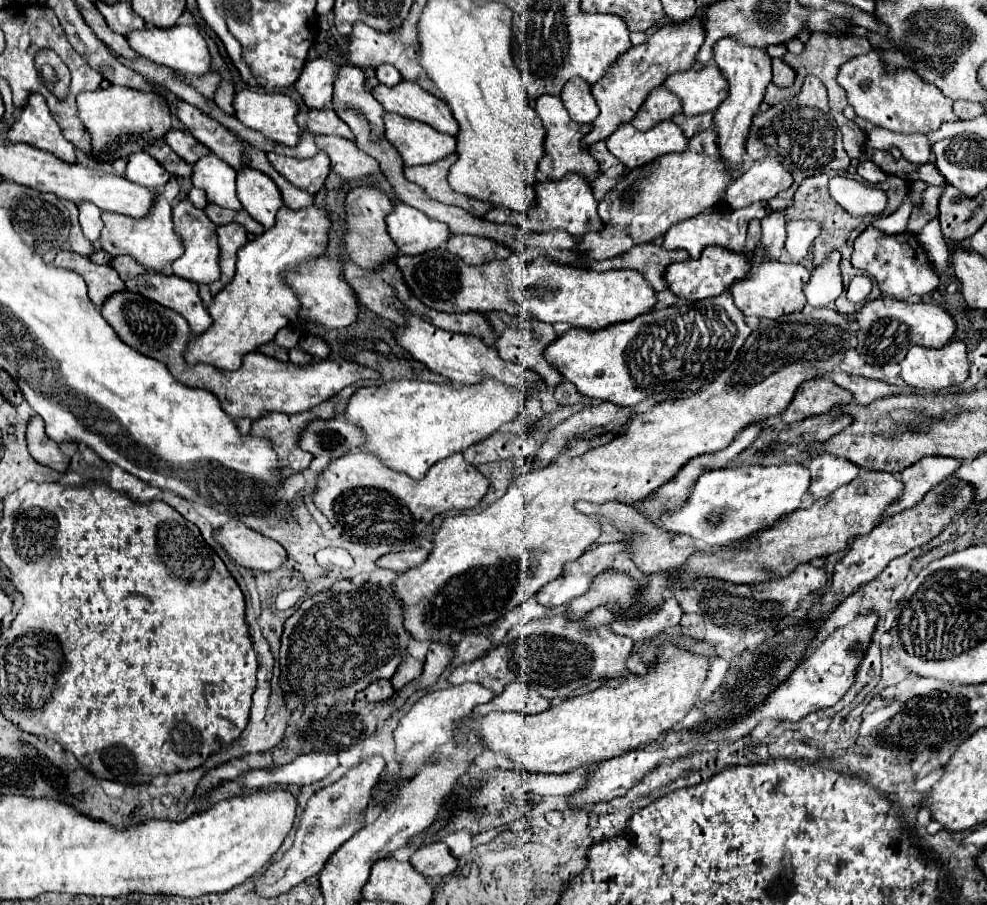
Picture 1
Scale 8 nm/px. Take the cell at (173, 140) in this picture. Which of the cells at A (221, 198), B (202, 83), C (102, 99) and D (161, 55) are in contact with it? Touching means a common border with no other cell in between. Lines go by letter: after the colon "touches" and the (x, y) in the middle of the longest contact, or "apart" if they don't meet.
A: touches (200, 158)
B: apart
C: touches (168, 132)
D: apart

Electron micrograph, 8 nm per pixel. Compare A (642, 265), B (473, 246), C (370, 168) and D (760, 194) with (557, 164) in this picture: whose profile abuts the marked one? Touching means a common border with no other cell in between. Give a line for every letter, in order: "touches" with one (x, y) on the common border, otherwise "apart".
A: apart
B: apart
C: apart
D: apart

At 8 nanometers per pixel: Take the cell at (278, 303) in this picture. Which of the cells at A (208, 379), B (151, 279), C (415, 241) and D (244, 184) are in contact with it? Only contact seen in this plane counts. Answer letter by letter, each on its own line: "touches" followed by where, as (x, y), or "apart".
A: touches (213, 364)
B: touches (209, 325)
C: apart
D: touches (274, 219)

